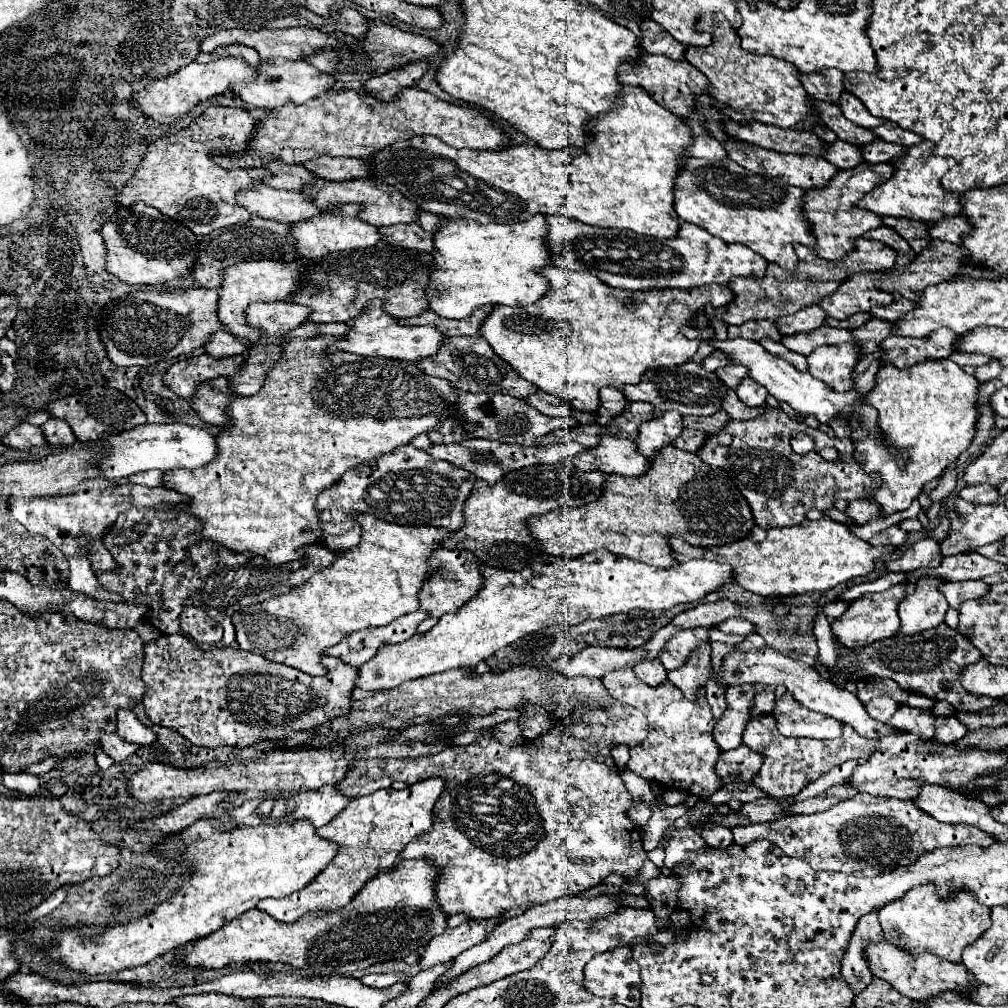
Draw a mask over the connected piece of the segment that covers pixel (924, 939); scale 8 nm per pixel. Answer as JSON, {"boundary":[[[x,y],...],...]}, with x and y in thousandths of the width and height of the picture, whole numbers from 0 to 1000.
{"boundary":[[[927,876],[903,882],[895,892],[877,898],[871,912],[879,934],[903,945],[927,945],[938,953],[952,955],[954,941],[968,934],[982,920],[982,900],[970,896],[968,888],[958,882],[946,882],[942,890],[935,892]]]}

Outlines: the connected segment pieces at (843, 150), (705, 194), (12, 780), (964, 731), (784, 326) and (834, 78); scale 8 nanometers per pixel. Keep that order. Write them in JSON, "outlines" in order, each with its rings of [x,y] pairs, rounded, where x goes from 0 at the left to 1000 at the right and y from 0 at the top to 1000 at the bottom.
{"outlines":[[[[833,138],[823,144],[823,148],[817,156],[823,162],[831,164],[831,168],[845,168],[845,166],[849,166],[857,160],[853,144],[845,144],[845,142],[839,142],[839,140],[833,140]]],[[[681,156],[681,168],[677,170],[671,191],[671,211],[675,219],[688,221],[720,241],[736,241],[760,259],[782,269],[792,265],[788,241],[810,243],[810,233],[798,211],[798,188],[780,184],[764,174],[736,168],[726,158],[710,162]]],[[[14,767],[14,769],[8,769],[8,771],[4,771],[4,777],[2,779],[6,783],[10,783],[10,785],[16,785],[22,791],[34,791],[38,787],[38,783],[42,781],[40,771],[30,769],[30,767]]],[[[931,711],[929,715],[929,733],[938,737],[948,737],[960,729],[960,721],[948,711]]],[[[806,303],[806,305],[800,305],[788,313],[782,313],[782,314],[774,314],[770,318],[772,326],[776,332],[790,332],[790,330],[804,330],[804,328],[810,328],[817,322],[819,318],[819,309],[812,303]]],[[[831,68],[823,70],[813,70],[813,72],[804,72],[796,74],[796,84],[806,92],[808,97],[822,102],[831,102],[835,90],[837,90],[837,72]]]]}

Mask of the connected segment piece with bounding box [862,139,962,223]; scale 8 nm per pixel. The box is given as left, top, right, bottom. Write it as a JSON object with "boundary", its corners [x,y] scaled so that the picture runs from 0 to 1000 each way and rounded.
{"boundary":[[[913,140],[911,144],[901,146],[901,152],[895,160],[885,162],[889,172],[885,178],[875,182],[871,188],[855,195],[855,207],[863,207],[869,213],[889,215],[889,217],[905,217],[917,221],[929,221],[938,215],[946,215],[954,211],[954,193],[942,191],[935,186],[937,172],[948,164],[944,156],[931,156],[927,154],[927,144],[923,140]]]}

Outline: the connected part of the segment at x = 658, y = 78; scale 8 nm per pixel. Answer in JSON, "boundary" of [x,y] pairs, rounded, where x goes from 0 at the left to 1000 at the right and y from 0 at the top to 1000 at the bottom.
{"boundary":[[[641,53],[637,55],[637,61],[629,68],[621,64],[621,68],[617,68],[617,76],[613,78],[617,80],[617,84],[637,86],[645,96],[649,96],[655,104],[661,104],[673,116],[685,116],[687,112],[690,112],[692,102],[688,98],[688,93],[697,92],[702,84],[699,74],[682,61],[669,61],[663,57],[641,55]]]}

